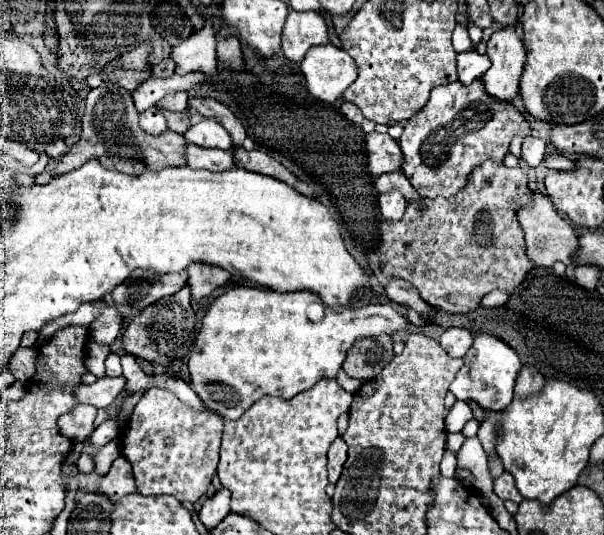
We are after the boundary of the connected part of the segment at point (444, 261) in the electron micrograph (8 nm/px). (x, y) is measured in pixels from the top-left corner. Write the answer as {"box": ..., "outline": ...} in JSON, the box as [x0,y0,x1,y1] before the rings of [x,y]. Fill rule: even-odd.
{"box":[366,160,534,314],"outline":[[[490,160],[474,168],[468,176],[468,184],[456,194],[452,200],[440,198],[420,198],[408,200],[406,212],[398,222],[380,220],[380,246],[376,250],[366,252],[368,264],[378,278],[380,286],[386,288],[392,278],[404,278],[414,288],[418,288],[420,296],[434,308],[440,308],[450,314],[466,314],[480,306],[484,294],[500,288],[512,292],[520,286],[530,270],[534,268],[532,262],[526,258],[526,240],[516,220],[518,202],[530,200],[528,176],[526,172],[516,166],[508,168],[506,164],[492,164]]]}

